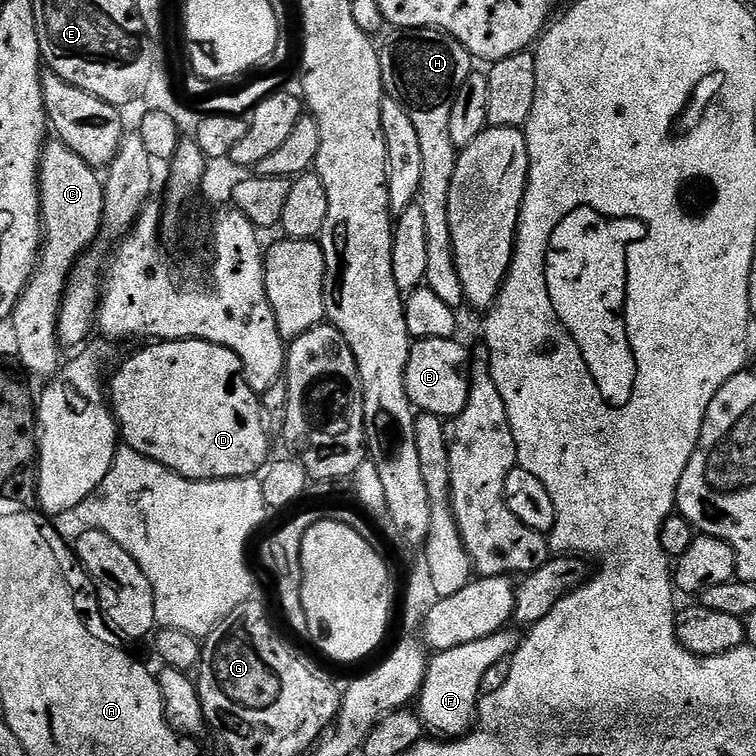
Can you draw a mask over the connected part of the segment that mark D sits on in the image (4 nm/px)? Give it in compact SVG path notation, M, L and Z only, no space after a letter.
M162 340L141 348L144 348L141 352L136 352L129 360L121 362L120 369L113 376L111 373L106 384L108 399L112 405L112 415L116 418L123 443L129 448L138 450L138 454L166 466L171 472L177 472L187 480L233 480L239 476L256 476L270 460L270 455L268 456L270 432L266 427L261 397L248 385L238 354L205 340Z

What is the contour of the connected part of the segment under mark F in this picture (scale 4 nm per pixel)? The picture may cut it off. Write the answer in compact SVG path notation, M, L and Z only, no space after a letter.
M501 630L490 634L486 638L478 638L478 642L466 642L462 646L454 646L454 650L435 653L429 659L428 669L424 675L424 684L420 687L418 697L418 715L423 727L428 728L433 737L436 738L459 738L469 731L470 725L478 715L478 701L482 695L480 690L480 679L496 662L508 660L512 653L520 647L522 639L521 633L512 632L513 630Z

